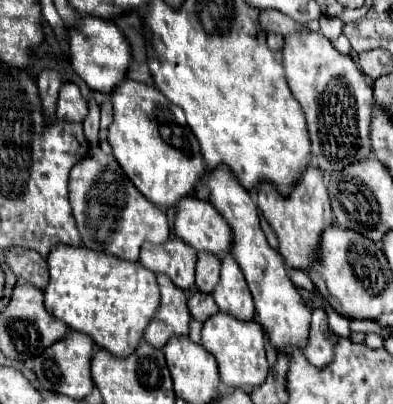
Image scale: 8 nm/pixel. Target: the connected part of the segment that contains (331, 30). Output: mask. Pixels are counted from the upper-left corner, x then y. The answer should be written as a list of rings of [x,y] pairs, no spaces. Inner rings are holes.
[[[321,16],[319,22],[321,22],[321,32],[323,32],[327,38],[331,38],[331,40],[335,40],[335,38],[338,38],[339,34],[343,32],[343,22],[339,22],[339,18]]]

